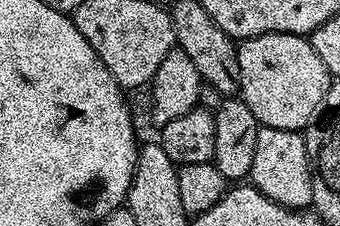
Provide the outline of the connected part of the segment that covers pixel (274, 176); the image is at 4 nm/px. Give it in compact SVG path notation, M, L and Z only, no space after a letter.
M261 127L258 146L254 150L250 184L283 208L307 209L312 202L312 164L308 160L303 135L290 130Z

